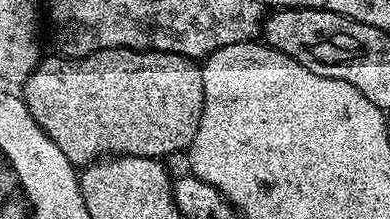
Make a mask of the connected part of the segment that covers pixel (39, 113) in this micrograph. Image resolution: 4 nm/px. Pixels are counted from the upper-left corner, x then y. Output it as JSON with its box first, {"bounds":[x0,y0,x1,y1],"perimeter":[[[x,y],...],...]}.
{"bounds":[22,46,204,168],"perimeter":[[[115,46],[109,50],[99,50],[93,54],[88,54],[85,58],[66,58],[55,56],[56,58],[41,57],[36,65],[36,71],[22,84],[22,97],[30,116],[62,148],[65,156],[72,161],[73,166],[83,168],[93,162],[109,156],[142,156],[143,158],[158,158],[164,160],[169,154],[187,151],[194,140],[194,132],[198,132],[198,120],[202,120],[202,108],[204,107],[204,89],[202,88],[202,72],[200,66],[191,58],[183,58],[181,54],[171,54],[161,50],[131,50],[125,46]]]}

